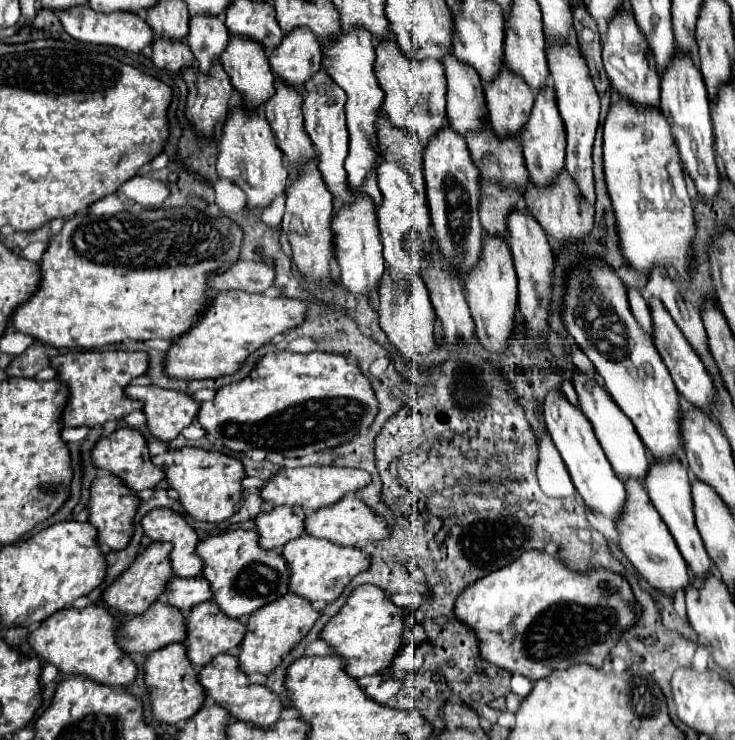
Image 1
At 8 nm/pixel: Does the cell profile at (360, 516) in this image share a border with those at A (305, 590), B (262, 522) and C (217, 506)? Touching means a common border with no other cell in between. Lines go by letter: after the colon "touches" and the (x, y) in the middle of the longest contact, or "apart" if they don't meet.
A: touches (331, 541)
B: touches (303, 524)
C: apart

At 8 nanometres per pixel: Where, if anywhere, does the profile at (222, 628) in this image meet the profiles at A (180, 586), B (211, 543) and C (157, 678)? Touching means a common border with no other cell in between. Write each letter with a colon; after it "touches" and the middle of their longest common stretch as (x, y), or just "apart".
A: touches (198, 604)
B: touches (225, 613)
C: touches (188, 658)

